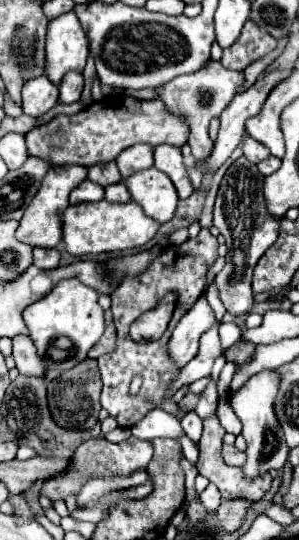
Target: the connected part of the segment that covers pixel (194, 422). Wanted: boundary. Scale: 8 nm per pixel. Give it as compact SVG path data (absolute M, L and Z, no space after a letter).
M191 410L191 412L187 412L187 414L185 414L185 418L183 418L181 426L183 426L185 434L187 434L191 440L199 442L199 438L201 438L201 430L203 430L203 424L201 424L201 418L197 416L197 412L195 412L195 410Z

